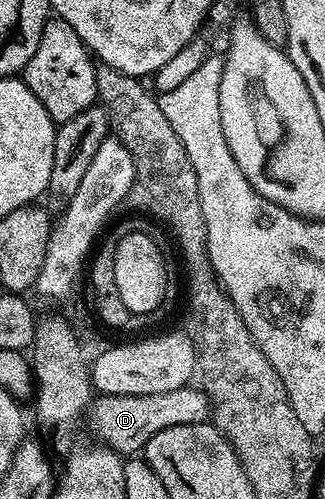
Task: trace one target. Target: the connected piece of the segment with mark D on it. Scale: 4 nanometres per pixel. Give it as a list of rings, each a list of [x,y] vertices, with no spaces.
[[[195,384],[173,388],[173,392],[153,392],[145,396],[113,396],[104,394],[96,397],[89,407],[91,430],[100,443],[116,450],[121,456],[135,456],[149,444],[157,432],[170,426],[197,424],[208,421],[212,405],[204,389]]]

